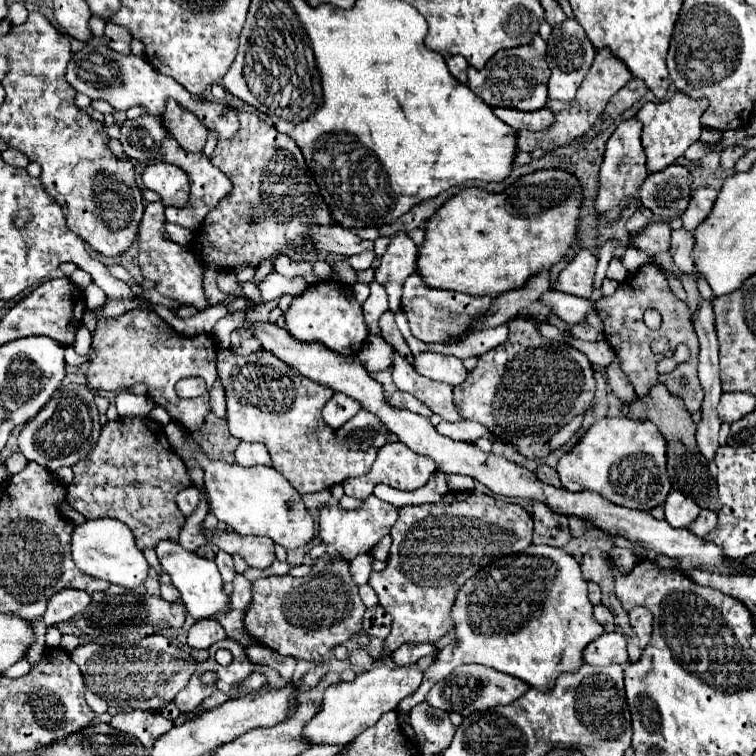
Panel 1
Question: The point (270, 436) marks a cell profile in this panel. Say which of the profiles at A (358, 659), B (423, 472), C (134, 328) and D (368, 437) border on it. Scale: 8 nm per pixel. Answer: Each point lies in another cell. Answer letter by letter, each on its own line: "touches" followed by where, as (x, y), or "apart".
A: apart
B: touches (363, 474)
C: touches (216, 364)
D: touches (348, 447)

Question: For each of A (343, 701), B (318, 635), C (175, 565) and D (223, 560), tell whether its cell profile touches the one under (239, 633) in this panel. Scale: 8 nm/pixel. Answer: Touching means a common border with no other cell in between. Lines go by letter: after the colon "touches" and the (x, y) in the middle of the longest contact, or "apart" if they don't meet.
A: apart
B: touches (245, 629)
C: touches (222, 612)
D: apart

